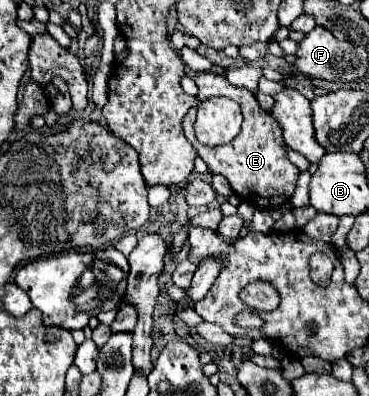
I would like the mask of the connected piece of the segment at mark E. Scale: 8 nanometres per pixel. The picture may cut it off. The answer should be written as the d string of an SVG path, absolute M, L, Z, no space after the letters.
M201 72L193 76L195 84L199 86L199 100L207 100L211 96L227 96L231 100L235 100L241 106L241 114L243 114L243 128L241 132L223 146L211 148L211 146L203 146L193 132L193 124L195 124L195 114L197 110L189 110L185 120L183 120L183 130L187 140L193 144L193 148L197 150L197 154L207 162L211 174L223 174L233 192L237 196L241 196L243 200L251 202L253 206L259 208L277 208L285 202L289 202L289 198L293 196L295 190L295 182L299 178L299 170L297 166L293 166L287 158L287 146L281 134L281 128L277 126L277 120L273 118L273 114L269 114L267 110L263 110L255 98L255 94L251 94L245 88L237 88L231 86L225 78L225 74L213 74L213 72Z

